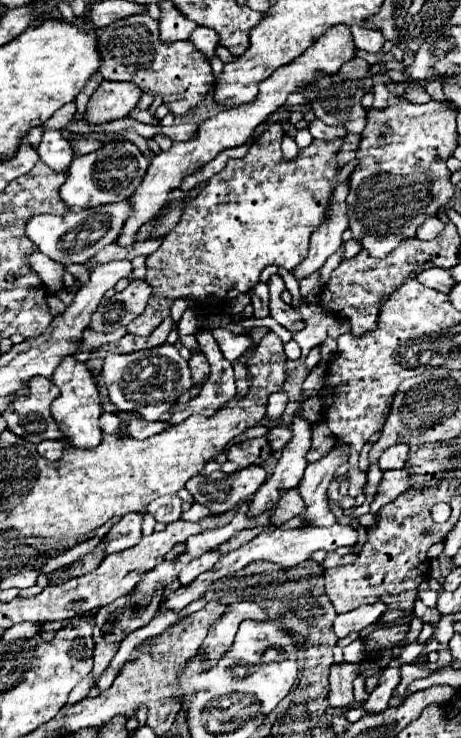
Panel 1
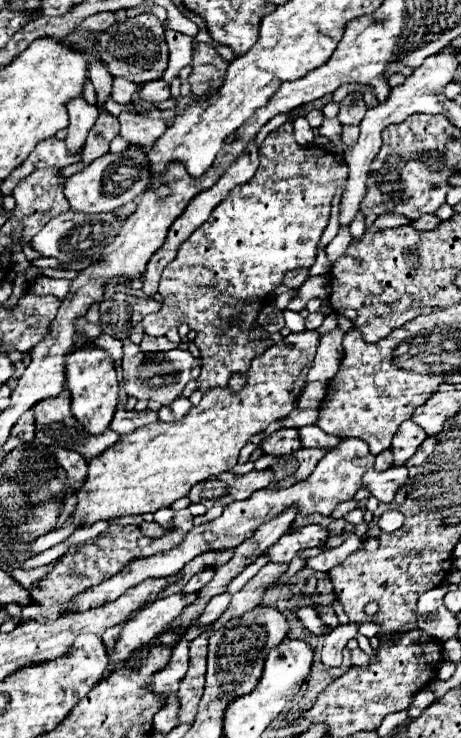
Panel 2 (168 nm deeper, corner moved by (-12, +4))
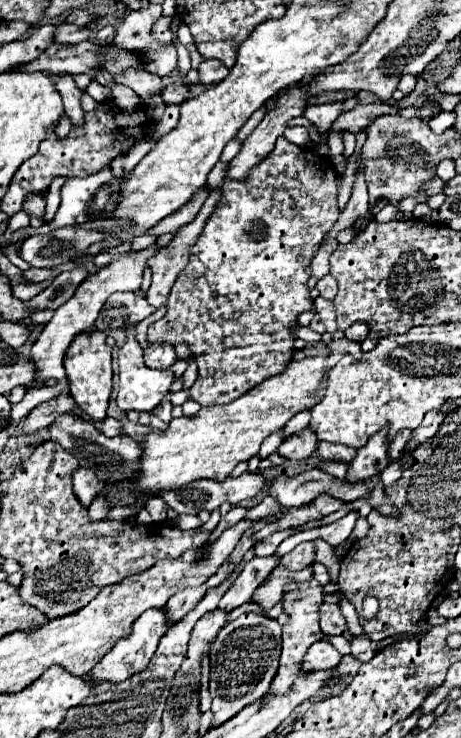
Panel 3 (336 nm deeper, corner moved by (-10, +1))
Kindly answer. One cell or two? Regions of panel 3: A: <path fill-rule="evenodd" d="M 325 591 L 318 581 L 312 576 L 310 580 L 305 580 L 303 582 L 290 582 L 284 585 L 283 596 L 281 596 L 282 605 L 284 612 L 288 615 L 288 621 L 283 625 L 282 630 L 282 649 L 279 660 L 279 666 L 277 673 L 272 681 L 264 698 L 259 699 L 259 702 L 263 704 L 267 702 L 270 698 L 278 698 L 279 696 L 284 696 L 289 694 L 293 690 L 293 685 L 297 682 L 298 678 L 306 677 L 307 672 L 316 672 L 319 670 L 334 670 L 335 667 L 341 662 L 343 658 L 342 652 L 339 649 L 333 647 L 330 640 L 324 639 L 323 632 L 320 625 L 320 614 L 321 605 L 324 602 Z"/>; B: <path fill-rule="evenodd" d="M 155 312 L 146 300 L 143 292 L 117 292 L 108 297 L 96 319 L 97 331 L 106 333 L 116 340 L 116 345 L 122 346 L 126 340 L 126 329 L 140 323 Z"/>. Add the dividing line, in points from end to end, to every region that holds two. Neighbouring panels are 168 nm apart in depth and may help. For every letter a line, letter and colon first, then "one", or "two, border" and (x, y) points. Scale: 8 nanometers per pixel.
A: two, border (323, 638), (314, 642), (305, 652), (302, 666), (307, 671)
B: one

